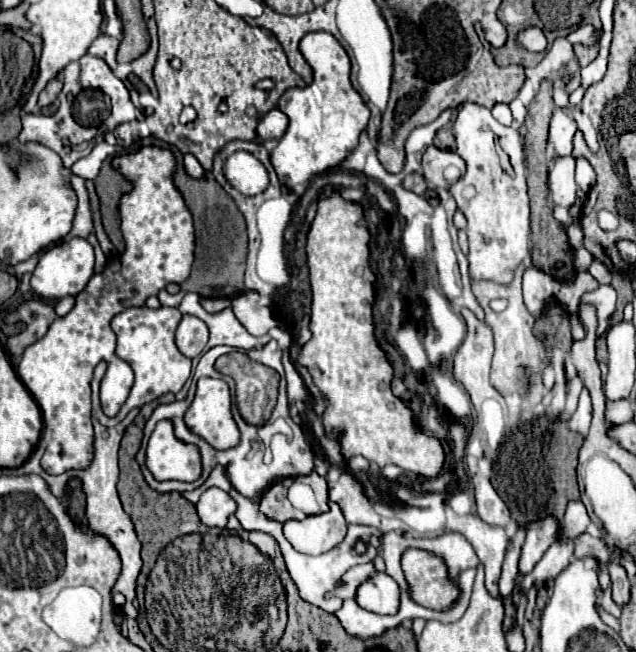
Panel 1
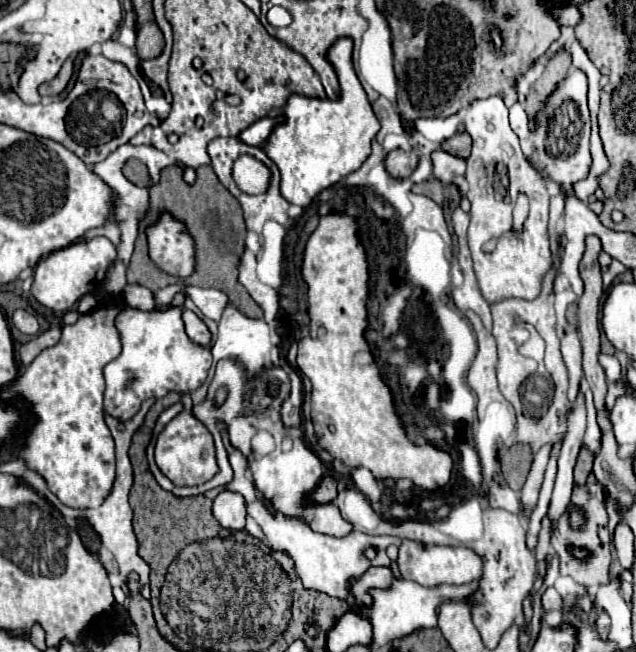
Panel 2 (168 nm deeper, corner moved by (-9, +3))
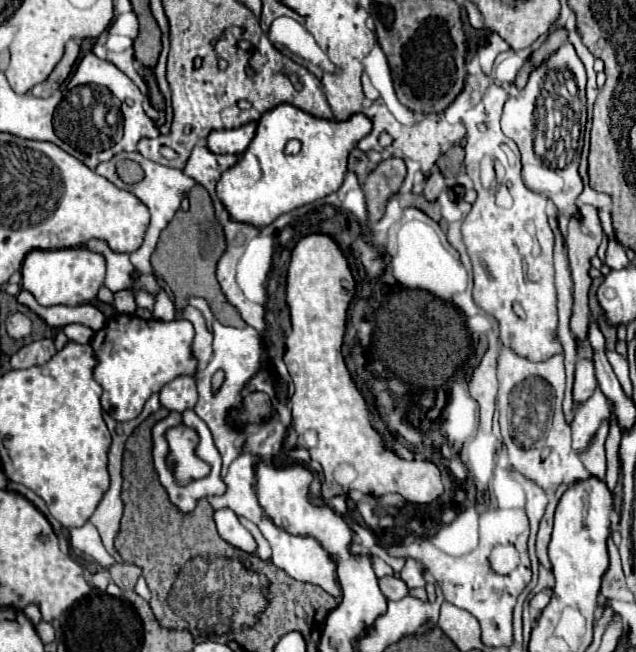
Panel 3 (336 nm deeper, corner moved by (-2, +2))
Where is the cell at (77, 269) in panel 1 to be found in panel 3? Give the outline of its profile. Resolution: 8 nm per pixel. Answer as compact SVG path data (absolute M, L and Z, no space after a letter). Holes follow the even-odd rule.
M83 247L73 249L55 249L55 251L31 251L21 267L21 287L41 303L41 305L69 305L89 303L97 297L99 287L103 285L105 259L99 253L93 253Z

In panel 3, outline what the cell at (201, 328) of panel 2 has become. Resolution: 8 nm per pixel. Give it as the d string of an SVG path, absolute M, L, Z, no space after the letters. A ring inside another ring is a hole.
M159 289L157 297L155 297L153 317L161 319L161 321L173 321L175 319L175 305L171 303L171 299L169 299L169 295L167 295L165 289Z

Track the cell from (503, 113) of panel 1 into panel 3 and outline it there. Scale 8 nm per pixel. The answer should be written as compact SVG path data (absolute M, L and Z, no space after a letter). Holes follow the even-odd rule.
M567 41L531 71L525 89L505 103L501 117L503 133L513 139L521 151L521 175L525 185L531 191L549 193L549 199L555 203L559 213L567 217L577 215L575 199L577 193L583 191L577 169L587 121L585 85L585 67L577 57L575 47Z

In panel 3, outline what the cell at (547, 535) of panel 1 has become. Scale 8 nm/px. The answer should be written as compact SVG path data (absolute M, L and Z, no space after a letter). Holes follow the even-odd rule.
M583 359L577 363L577 371L575 371L575 389L573 389L573 397L575 403L581 403L585 399L589 399L593 395L597 387L597 379L595 379L595 367L591 359Z

